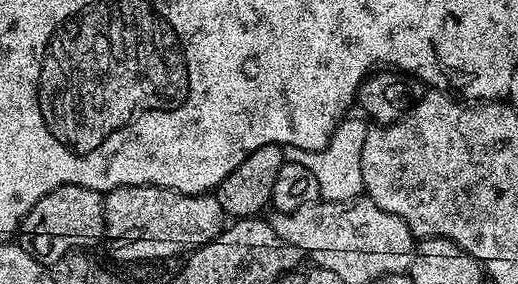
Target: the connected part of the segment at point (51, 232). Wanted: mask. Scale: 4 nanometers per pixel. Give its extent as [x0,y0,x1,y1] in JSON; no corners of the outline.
[19,186,105,266]

